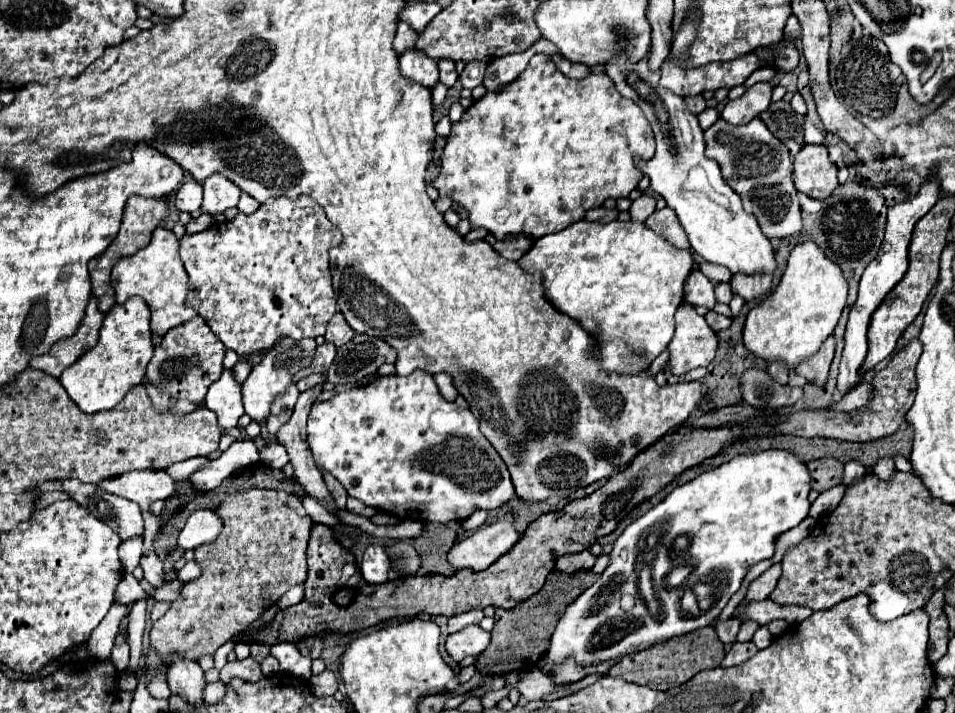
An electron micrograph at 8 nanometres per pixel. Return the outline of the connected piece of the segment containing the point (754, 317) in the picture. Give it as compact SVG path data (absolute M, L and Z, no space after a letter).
M803 242L793 248L787 260L787 270L779 286L755 306L745 320L743 344L757 358L769 362L783 362L795 368L799 362L811 358L827 336L833 334L847 300L847 282L841 268L825 258L823 250L813 242Z

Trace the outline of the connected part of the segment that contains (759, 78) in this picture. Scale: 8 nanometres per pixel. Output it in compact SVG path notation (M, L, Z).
M765 66L765 68L757 68L745 82L743 82L743 86L745 88L751 88L753 84L757 84L757 82L771 82L773 80L773 76L775 76L775 70L771 68L771 66Z

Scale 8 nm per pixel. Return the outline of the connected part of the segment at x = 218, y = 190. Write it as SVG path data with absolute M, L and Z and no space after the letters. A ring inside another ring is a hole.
M213 174L203 182L205 188L205 196L203 196L203 204L201 204L201 212L203 214L223 214L225 210L237 206L241 190L239 186L235 186L229 178L225 178L223 174Z

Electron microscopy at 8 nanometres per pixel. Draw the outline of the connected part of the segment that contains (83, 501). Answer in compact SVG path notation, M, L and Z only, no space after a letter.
M63 480L63 490L69 492L79 506L89 510L89 514L111 526L121 540L143 536L143 516L135 502L107 494L95 484L83 484L79 480Z

